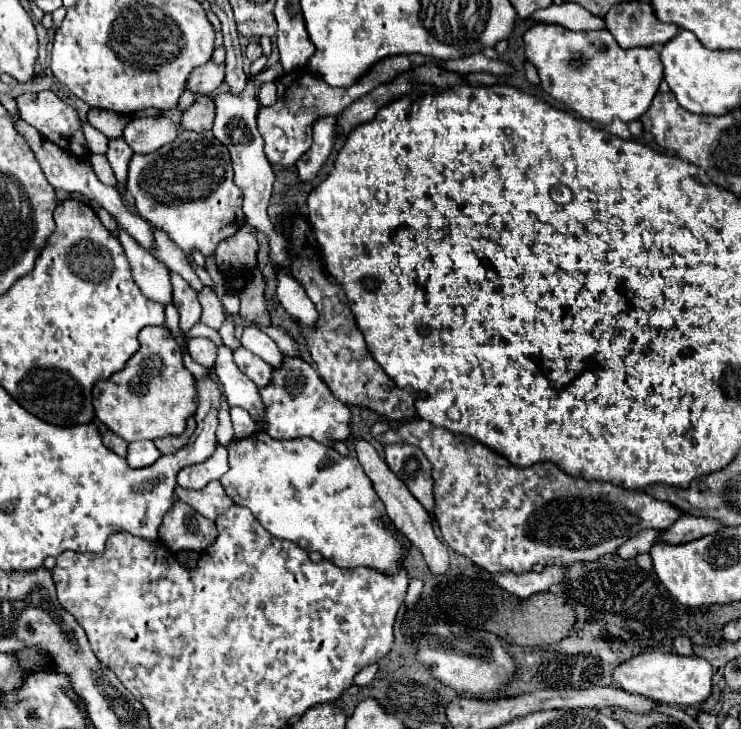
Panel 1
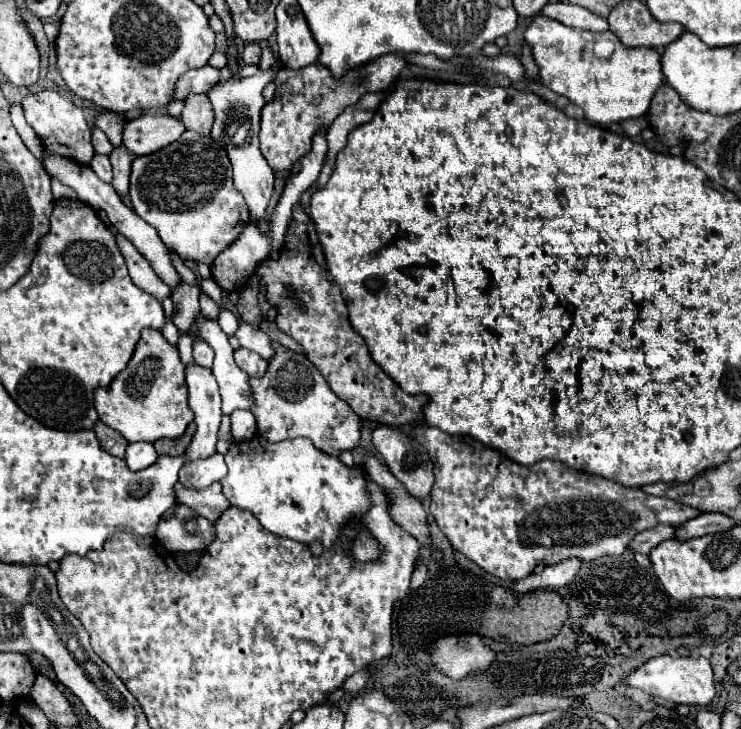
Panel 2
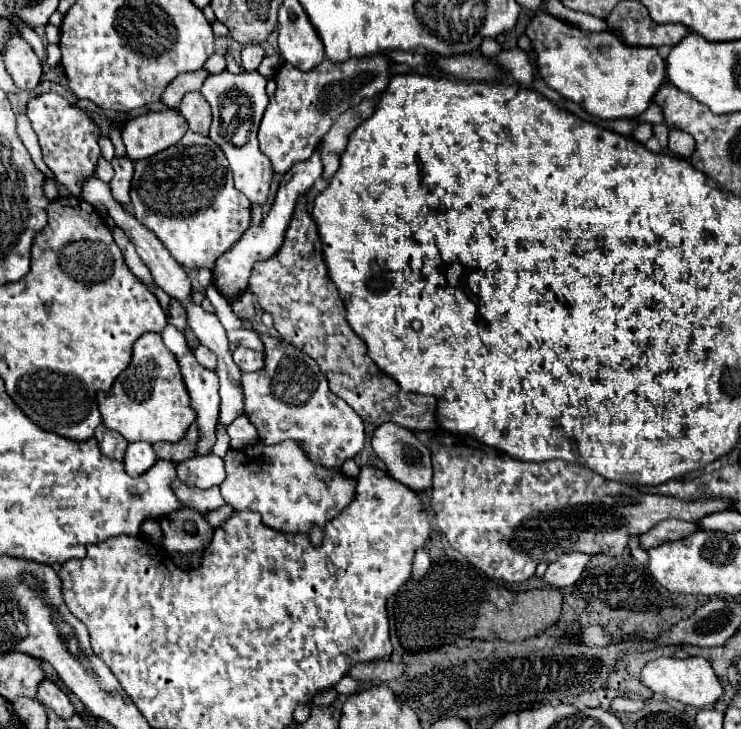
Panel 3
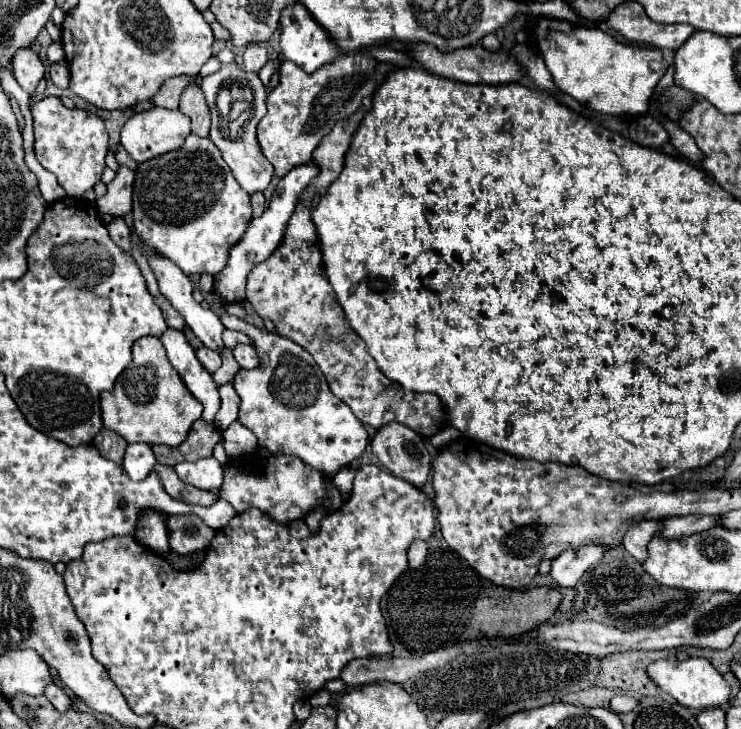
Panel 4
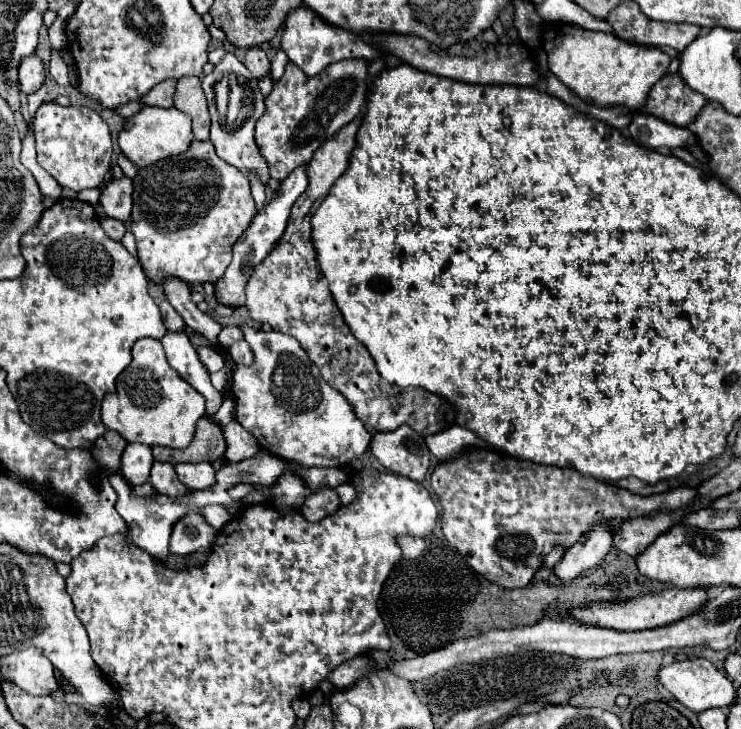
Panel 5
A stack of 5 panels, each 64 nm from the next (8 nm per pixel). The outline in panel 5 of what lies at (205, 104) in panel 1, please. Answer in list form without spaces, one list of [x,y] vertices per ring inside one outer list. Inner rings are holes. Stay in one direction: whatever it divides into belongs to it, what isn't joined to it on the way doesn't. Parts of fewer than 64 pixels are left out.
[[[182,76],[176,80],[174,106],[192,116],[196,140],[209,140],[210,114],[206,108],[206,96],[200,78]]]

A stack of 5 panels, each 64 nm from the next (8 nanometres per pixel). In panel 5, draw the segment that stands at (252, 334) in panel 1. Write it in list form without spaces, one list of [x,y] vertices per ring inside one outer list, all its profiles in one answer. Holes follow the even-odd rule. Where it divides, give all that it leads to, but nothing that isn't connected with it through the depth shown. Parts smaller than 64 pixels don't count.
[[[224,326],[222,328],[222,332],[218,334],[218,342],[224,346],[224,348],[228,348],[232,342],[236,342],[236,340],[242,340],[242,330],[238,328],[238,326]]]

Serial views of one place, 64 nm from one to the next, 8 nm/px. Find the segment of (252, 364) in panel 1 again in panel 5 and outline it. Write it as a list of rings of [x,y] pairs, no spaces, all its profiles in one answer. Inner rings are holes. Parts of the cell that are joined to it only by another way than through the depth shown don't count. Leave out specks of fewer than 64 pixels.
[[[246,340],[234,342],[234,344],[228,348],[228,352],[230,352],[230,356],[232,356],[232,360],[234,360],[236,364],[252,364],[252,360],[254,360],[252,350],[250,350],[250,346],[248,346]]]

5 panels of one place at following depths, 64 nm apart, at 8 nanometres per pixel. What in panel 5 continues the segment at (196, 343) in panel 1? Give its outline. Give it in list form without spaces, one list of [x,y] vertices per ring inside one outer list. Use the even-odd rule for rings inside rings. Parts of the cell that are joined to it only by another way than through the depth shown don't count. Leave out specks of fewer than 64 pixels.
[[[208,346],[198,348],[198,354],[200,354],[202,364],[208,368],[208,372],[218,372],[224,368],[224,360],[212,348],[208,348]]]

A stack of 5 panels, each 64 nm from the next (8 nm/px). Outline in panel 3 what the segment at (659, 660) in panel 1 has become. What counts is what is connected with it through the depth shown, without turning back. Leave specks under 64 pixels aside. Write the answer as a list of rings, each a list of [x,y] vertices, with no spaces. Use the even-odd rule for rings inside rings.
[[[656,658],[652,662],[648,662],[642,668],[642,682],[652,688],[654,694],[660,696],[668,696],[674,698],[686,706],[694,706],[694,708],[704,708],[704,706],[712,706],[714,702],[718,702],[724,696],[724,688],[722,682],[718,680],[718,676],[714,674],[710,662],[706,658]]]

